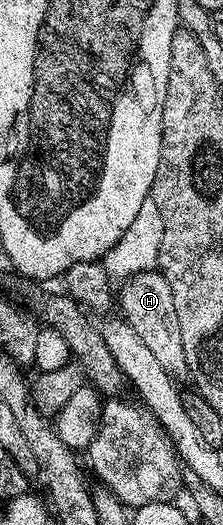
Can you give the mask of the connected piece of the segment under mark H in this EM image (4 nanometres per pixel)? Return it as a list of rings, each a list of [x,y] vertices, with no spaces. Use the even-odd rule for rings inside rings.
[[[141,272],[135,276],[128,277],[121,281],[120,291],[116,296],[117,303],[122,304],[121,315],[128,326],[140,334],[140,342],[156,354],[160,366],[169,372],[171,377],[178,378],[178,375],[187,371],[186,359],[184,358],[184,342],[180,342],[180,322],[176,318],[176,302],[172,302],[172,286],[162,277],[161,272]]]

